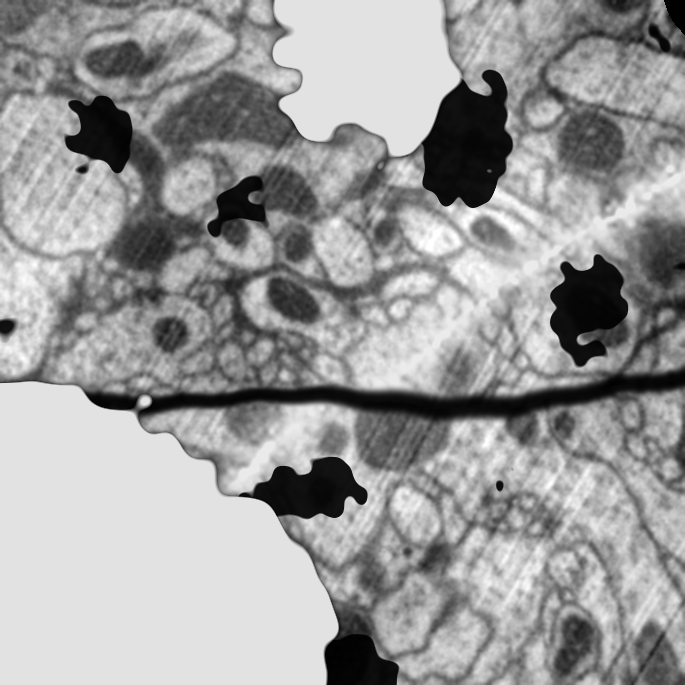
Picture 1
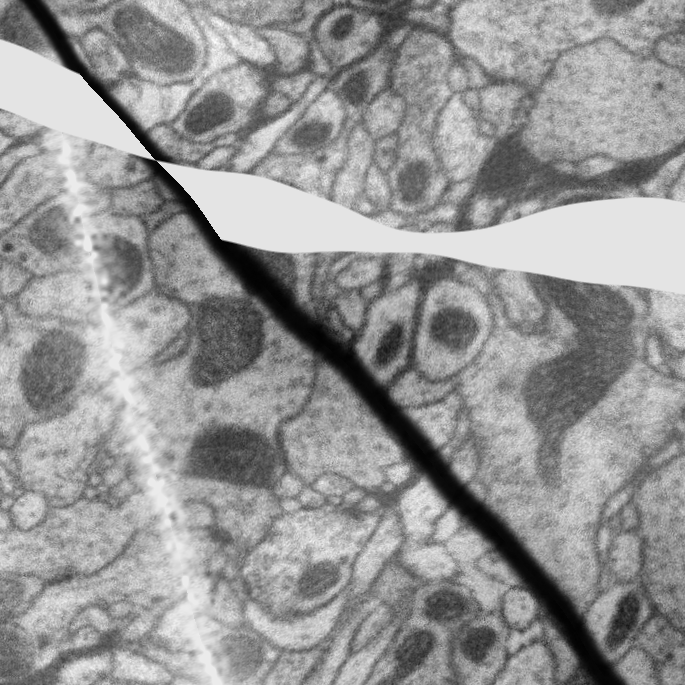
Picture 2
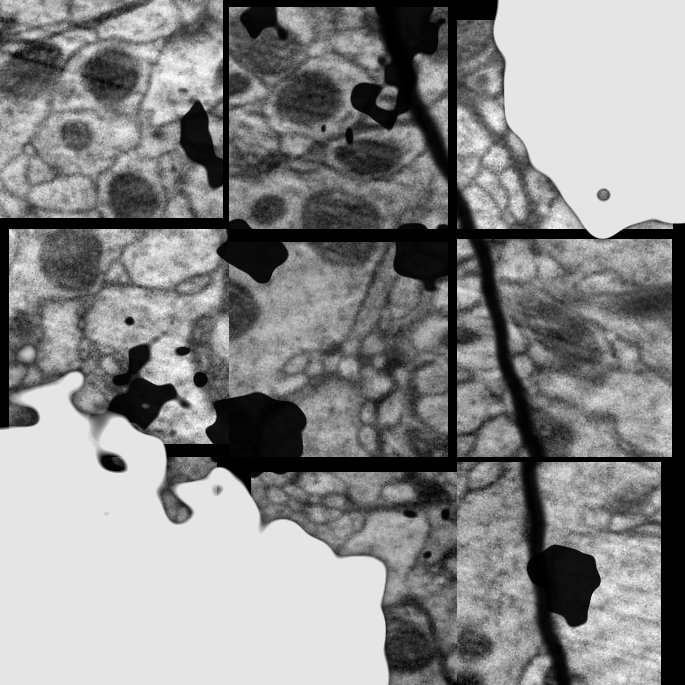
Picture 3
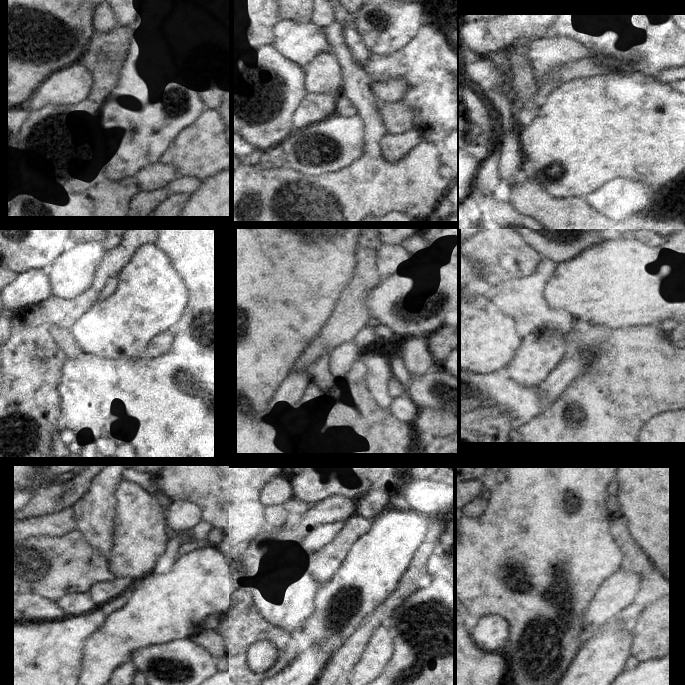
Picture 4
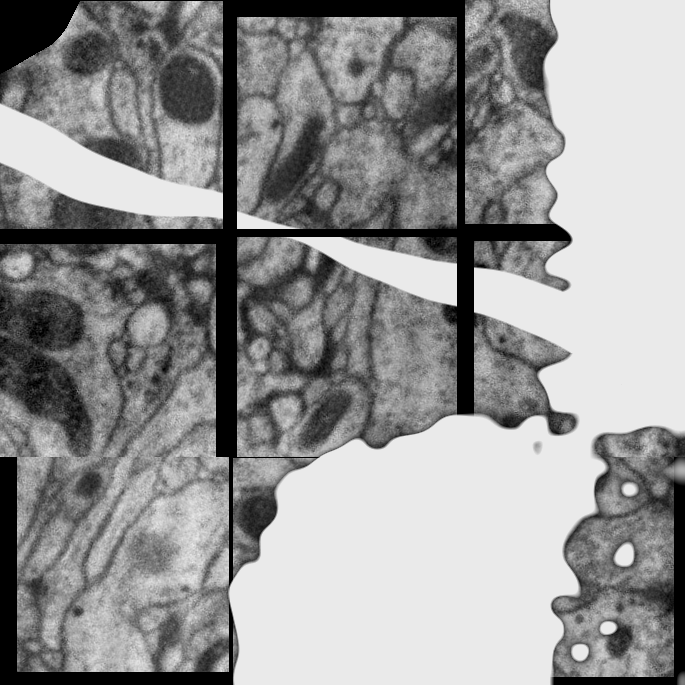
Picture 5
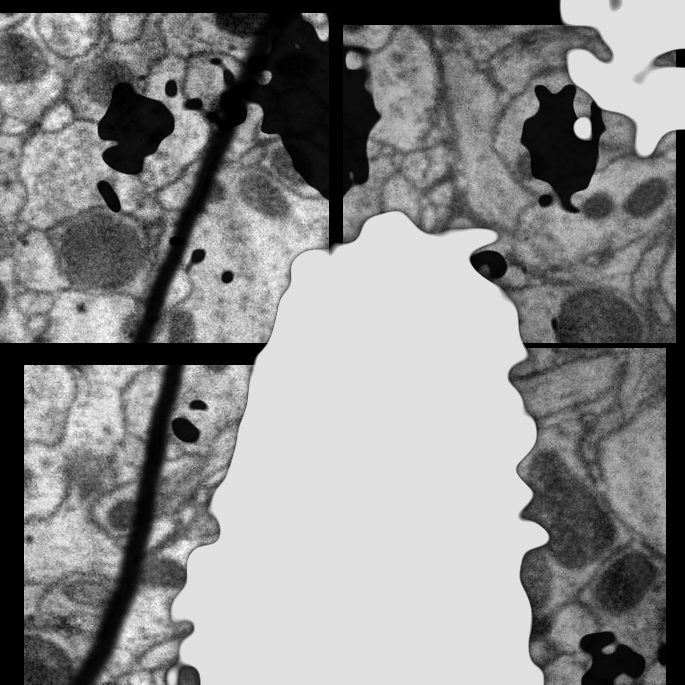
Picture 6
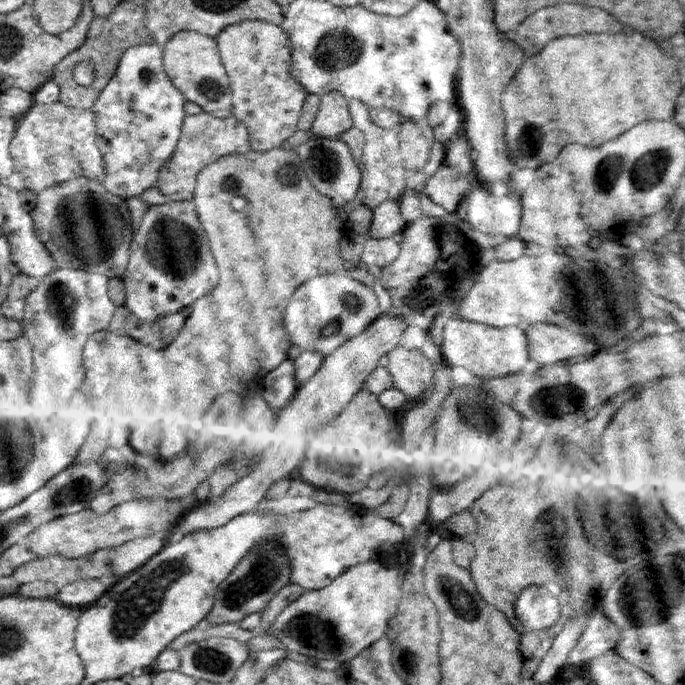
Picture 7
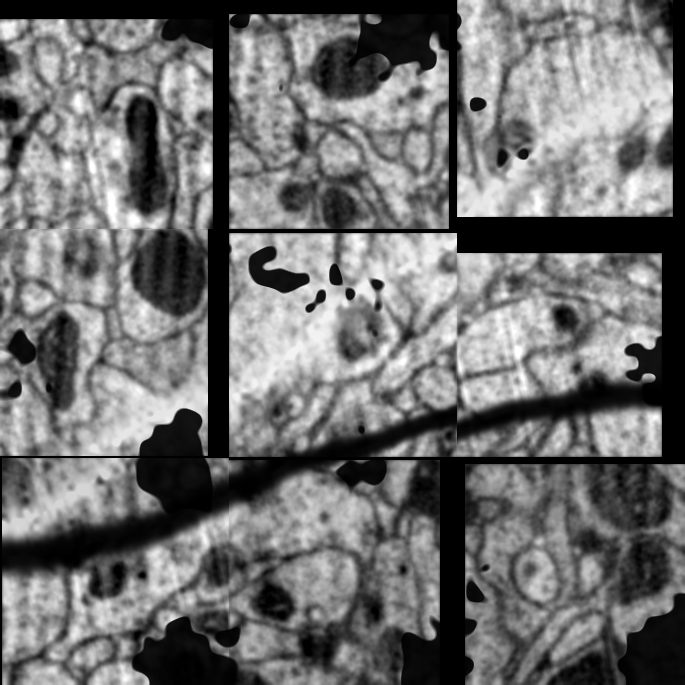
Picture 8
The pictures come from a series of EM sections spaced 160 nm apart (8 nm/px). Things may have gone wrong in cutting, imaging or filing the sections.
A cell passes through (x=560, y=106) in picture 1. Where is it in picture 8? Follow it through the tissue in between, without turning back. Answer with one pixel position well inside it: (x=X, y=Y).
(x=534, y=572)

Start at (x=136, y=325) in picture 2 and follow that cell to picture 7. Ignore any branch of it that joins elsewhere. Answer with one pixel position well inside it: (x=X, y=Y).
(x=170, y=267)

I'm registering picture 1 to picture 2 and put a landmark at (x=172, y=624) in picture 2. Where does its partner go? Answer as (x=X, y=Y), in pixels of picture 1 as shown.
(x=636, y=398)

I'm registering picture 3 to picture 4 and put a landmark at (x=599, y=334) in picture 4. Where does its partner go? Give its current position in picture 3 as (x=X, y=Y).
(x=548, y=432)

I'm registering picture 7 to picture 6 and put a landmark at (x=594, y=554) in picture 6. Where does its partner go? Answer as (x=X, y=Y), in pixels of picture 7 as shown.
(x=631, y=551)

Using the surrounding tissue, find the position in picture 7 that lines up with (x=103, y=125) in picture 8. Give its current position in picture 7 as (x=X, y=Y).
(x=112, y=92)

